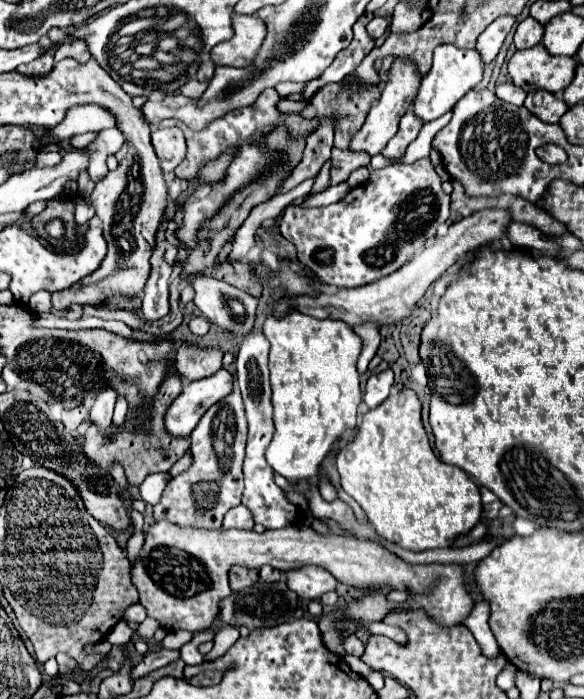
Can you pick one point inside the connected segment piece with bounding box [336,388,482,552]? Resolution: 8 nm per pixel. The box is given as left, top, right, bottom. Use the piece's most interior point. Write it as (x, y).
(413, 499)

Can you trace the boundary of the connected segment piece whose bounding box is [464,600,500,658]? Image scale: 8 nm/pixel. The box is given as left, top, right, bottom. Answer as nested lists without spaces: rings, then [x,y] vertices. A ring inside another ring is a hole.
[[[484,600],[474,606],[472,614],[464,620],[464,626],[468,626],[468,630],[474,634],[484,656],[488,656],[488,658],[500,656],[500,648],[496,644],[496,638],[492,636],[490,626],[488,626],[488,604]]]

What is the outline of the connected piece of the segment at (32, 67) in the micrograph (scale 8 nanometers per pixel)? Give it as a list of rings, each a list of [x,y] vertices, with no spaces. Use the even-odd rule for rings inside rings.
[[[44,52],[36,60],[32,60],[32,64],[22,64],[16,70],[20,74],[26,74],[26,76],[42,76],[42,74],[48,74],[52,70],[52,66],[54,66],[54,54]]]

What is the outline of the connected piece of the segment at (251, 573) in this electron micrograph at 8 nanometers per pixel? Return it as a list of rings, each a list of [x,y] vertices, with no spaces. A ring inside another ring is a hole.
[[[232,566],[232,570],[230,570],[232,592],[240,592],[240,590],[244,590],[256,582],[258,582],[258,570],[244,568],[244,566]]]

